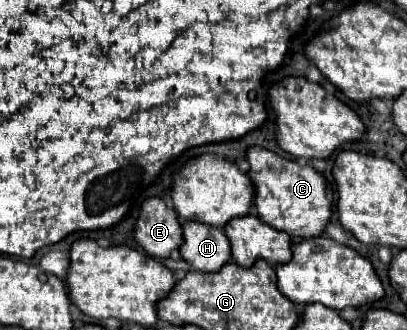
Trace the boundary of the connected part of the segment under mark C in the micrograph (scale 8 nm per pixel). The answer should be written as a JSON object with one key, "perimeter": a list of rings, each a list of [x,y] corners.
{"perimeter":[[[251,148],[247,160],[251,164],[249,176],[255,184],[255,212],[263,222],[295,238],[325,234],[325,226],[333,214],[333,200],[327,192],[327,180],[313,166],[285,160],[265,148]]]}

